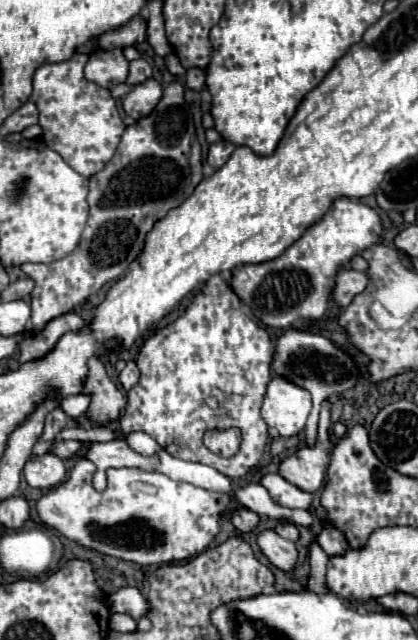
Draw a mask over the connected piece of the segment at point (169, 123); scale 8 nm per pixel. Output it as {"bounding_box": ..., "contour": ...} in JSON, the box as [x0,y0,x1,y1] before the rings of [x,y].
{"bounding_box":[21,80,195,334],"contour":[[[173,80],[165,86],[163,98],[155,106],[155,110],[137,120],[137,124],[127,126],[115,156],[107,162],[107,166],[89,178],[89,220],[83,230],[79,246],[65,258],[51,264],[25,264],[21,270],[35,280],[35,288],[31,292],[31,334],[41,332],[51,320],[73,312],[77,306],[85,304],[91,294],[97,294],[105,284],[117,282],[127,274],[129,266],[139,258],[145,248],[145,236],[153,230],[155,222],[163,220],[169,210],[181,206],[181,202],[189,196],[185,194],[185,186],[191,182],[191,140],[195,136],[193,116],[189,104],[185,102],[185,86],[179,80]]]}

